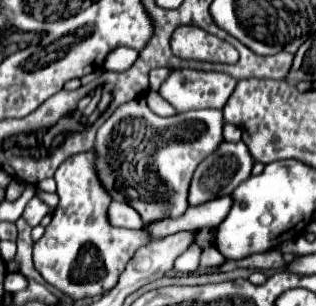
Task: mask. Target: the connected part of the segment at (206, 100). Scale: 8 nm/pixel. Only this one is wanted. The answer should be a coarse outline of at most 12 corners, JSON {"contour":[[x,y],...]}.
{"contour":[[171,69],[159,95],[179,113],[223,109],[237,79]]}

